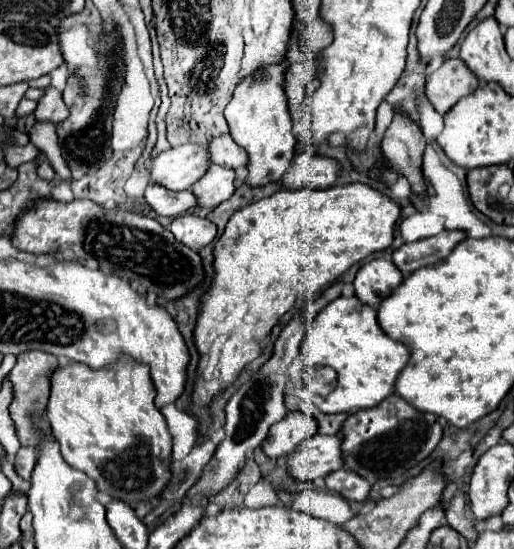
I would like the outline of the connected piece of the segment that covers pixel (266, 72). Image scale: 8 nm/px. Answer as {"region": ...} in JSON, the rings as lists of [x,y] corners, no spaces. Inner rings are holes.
{"region":[[[282,60],[272,66],[260,68],[258,72],[252,72],[236,86],[232,100],[224,110],[232,138],[242,148],[246,148],[250,156],[246,182],[252,186],[278,182],[294,158],[296,138],[292,132],[292,118],[288,110],[284,82],[286,82],[286,64]]]}

